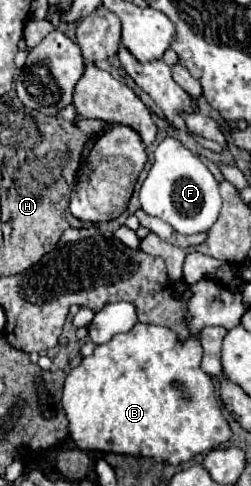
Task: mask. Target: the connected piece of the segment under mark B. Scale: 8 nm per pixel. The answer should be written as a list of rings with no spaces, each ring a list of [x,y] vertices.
[[[135,324],[127,334],[115,334],[109,342],[81,360],[63,386],[63,408],[71,438],[81,450],[99,450],[131,456],[149,456],[167,464],[183,464],[193,456],[219,448],[229,442],[231,428],[217,402],[213,378],[201,370],[201,342],[189,336],[185,342],[167,326]]]

